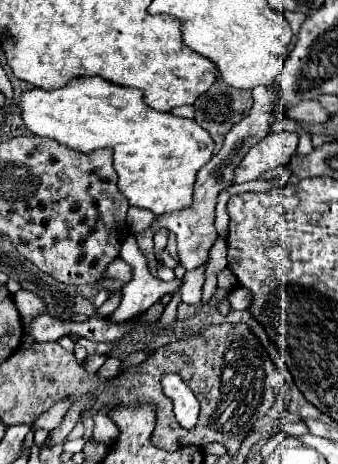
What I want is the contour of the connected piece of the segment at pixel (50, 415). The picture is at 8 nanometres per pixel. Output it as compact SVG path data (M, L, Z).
M66 398L66 400L60 400L58 404L54 404L54 408L50 408L48 412L44 412L44 414L32 424L32 428L34 428L34 430L40 430L40 428L44 428L44 430L52 430L52 428L60 426L64 414L66 414L68 408L70 408L70 402L72 402L72 400Z

